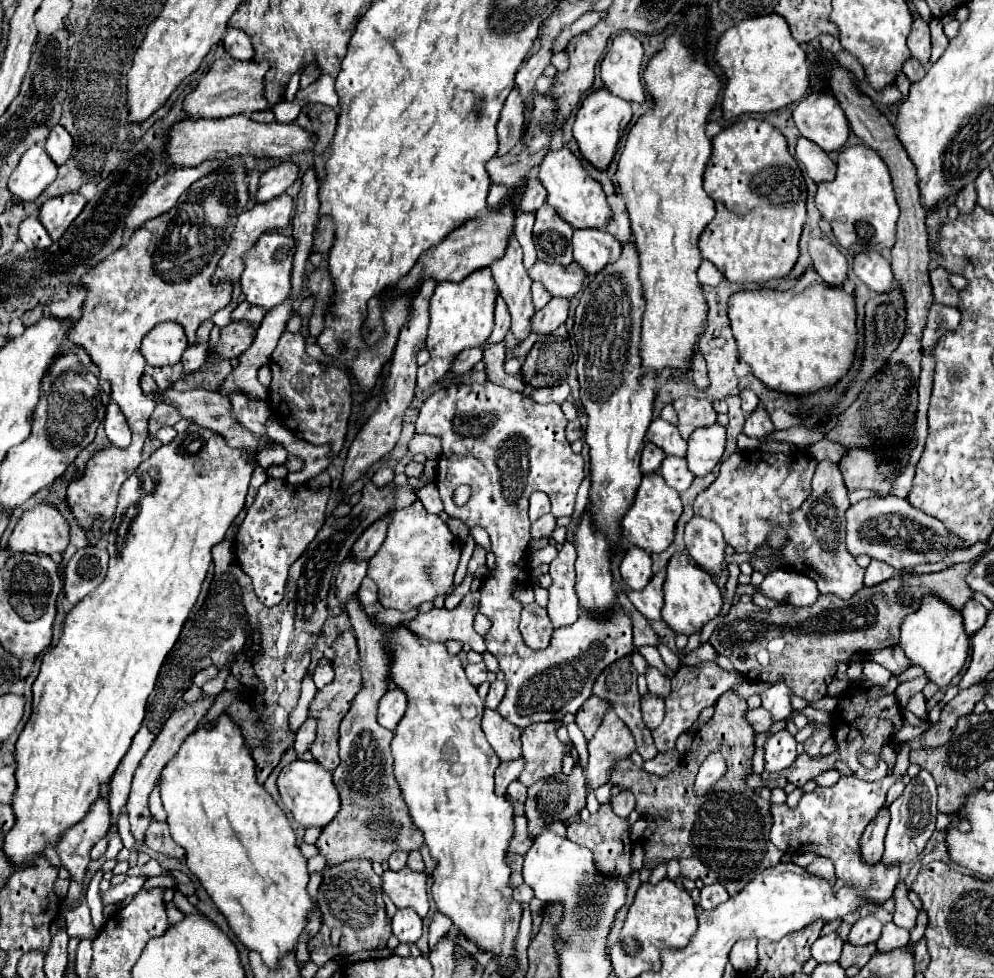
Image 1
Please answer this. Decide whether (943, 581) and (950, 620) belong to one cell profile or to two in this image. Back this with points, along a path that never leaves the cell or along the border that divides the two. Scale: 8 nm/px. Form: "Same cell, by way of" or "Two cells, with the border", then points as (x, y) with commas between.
Two cells, with the border (909, 615), (917, 611), (925, 595), (930, 594), (937, 596), (940, 600), (943, 600), (943, 603), (948, 603), (949, 607), (961, 612)

